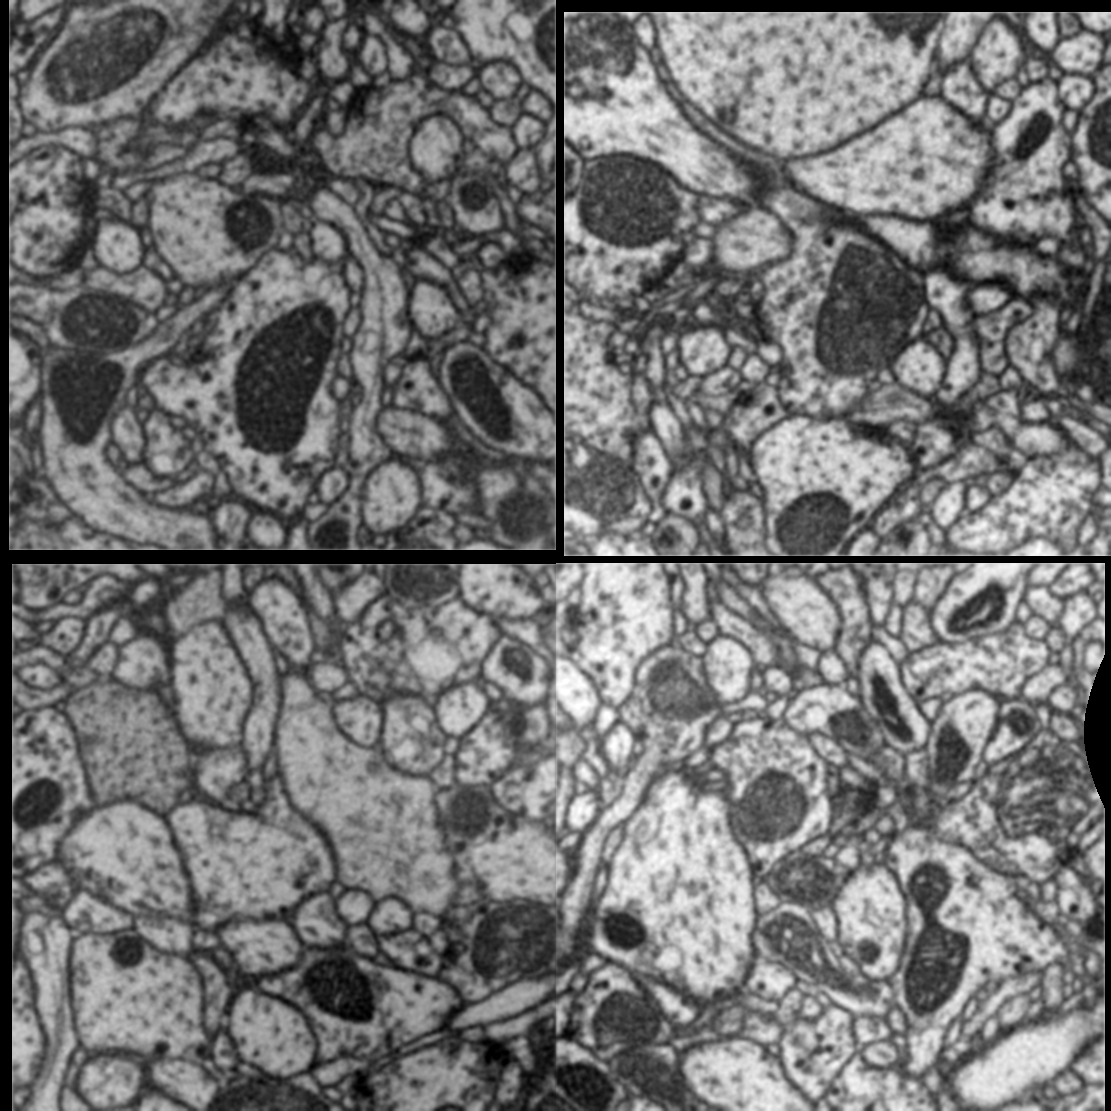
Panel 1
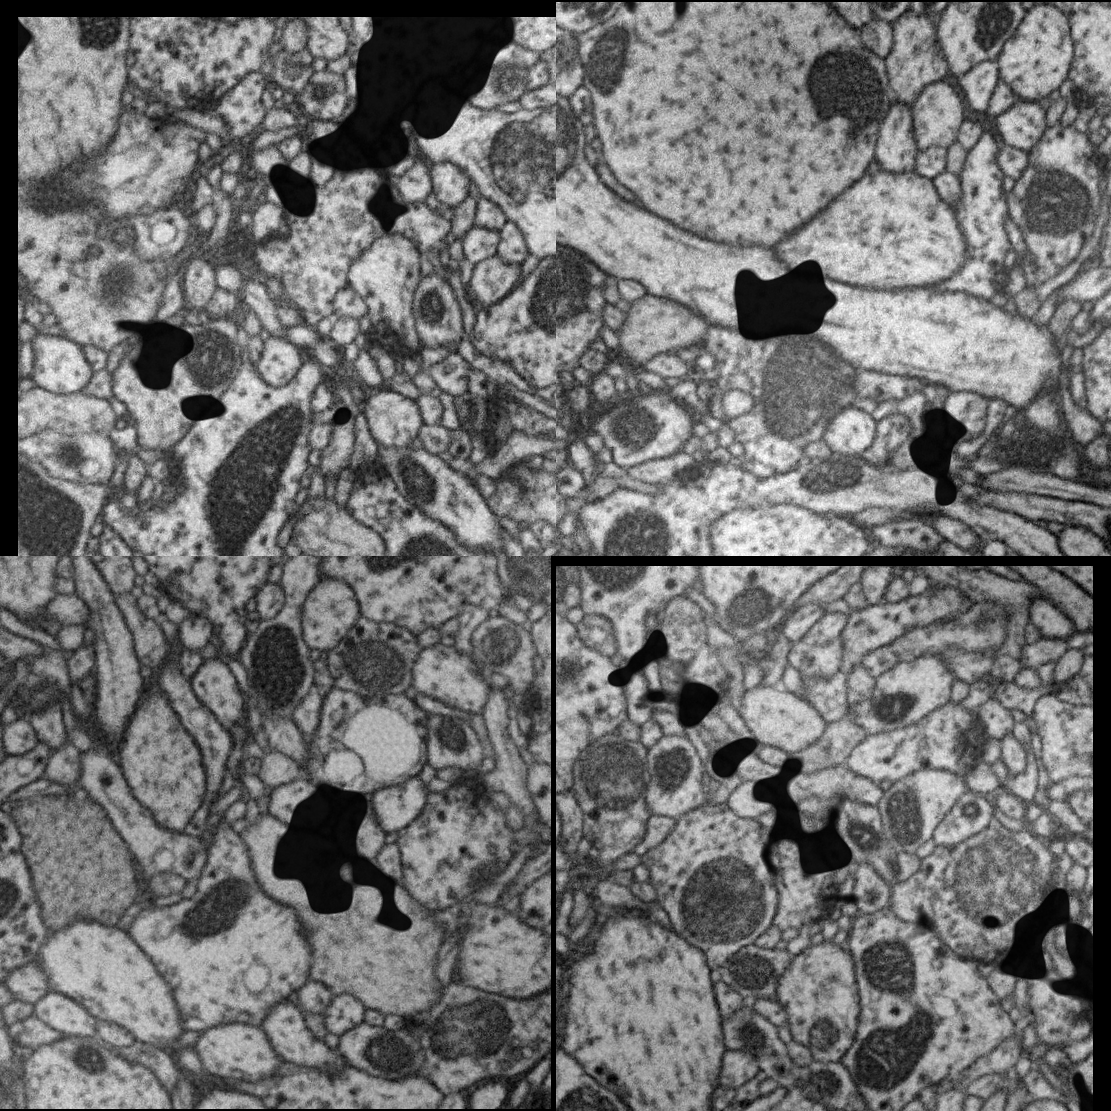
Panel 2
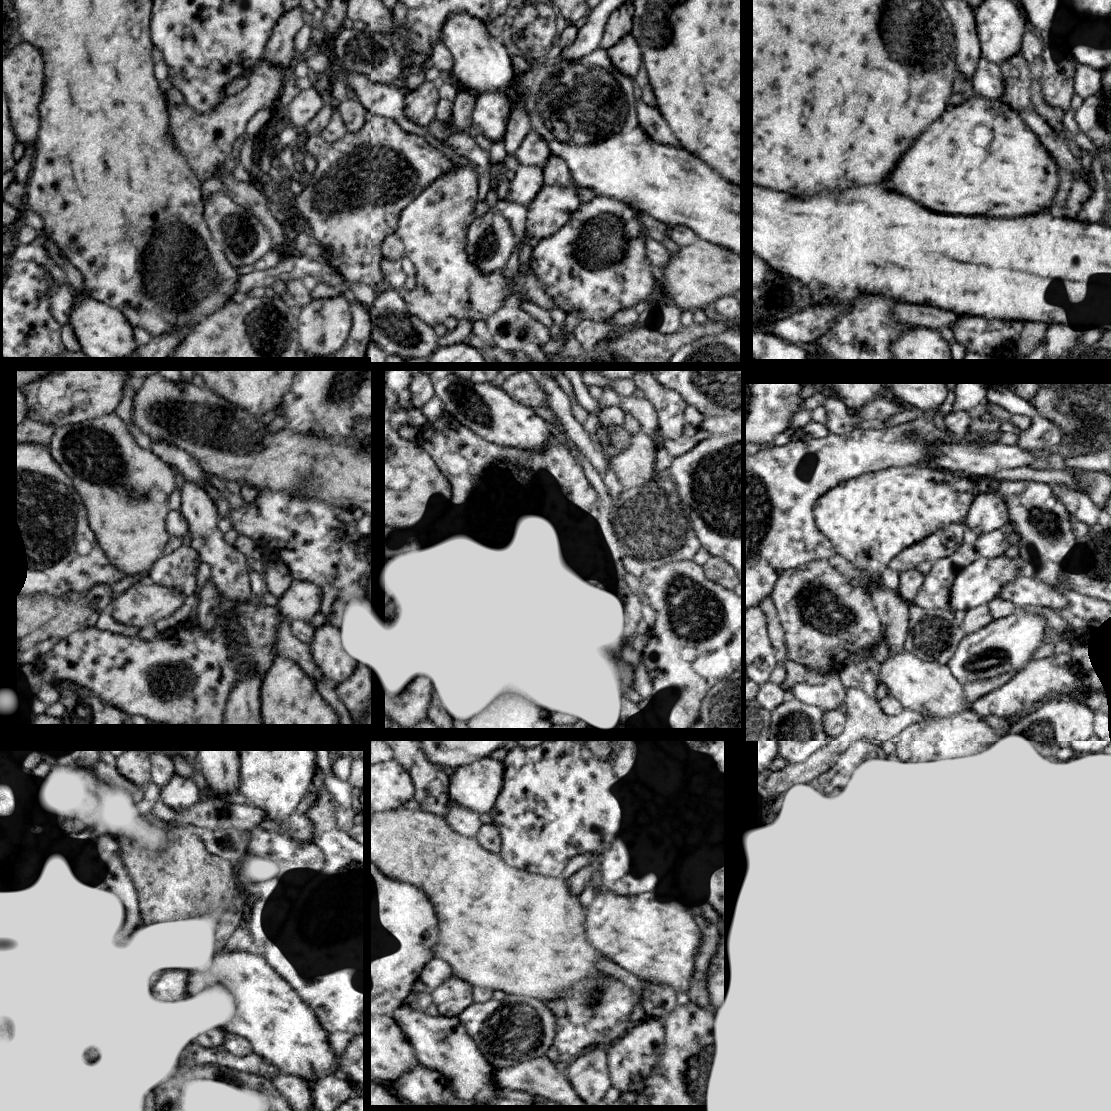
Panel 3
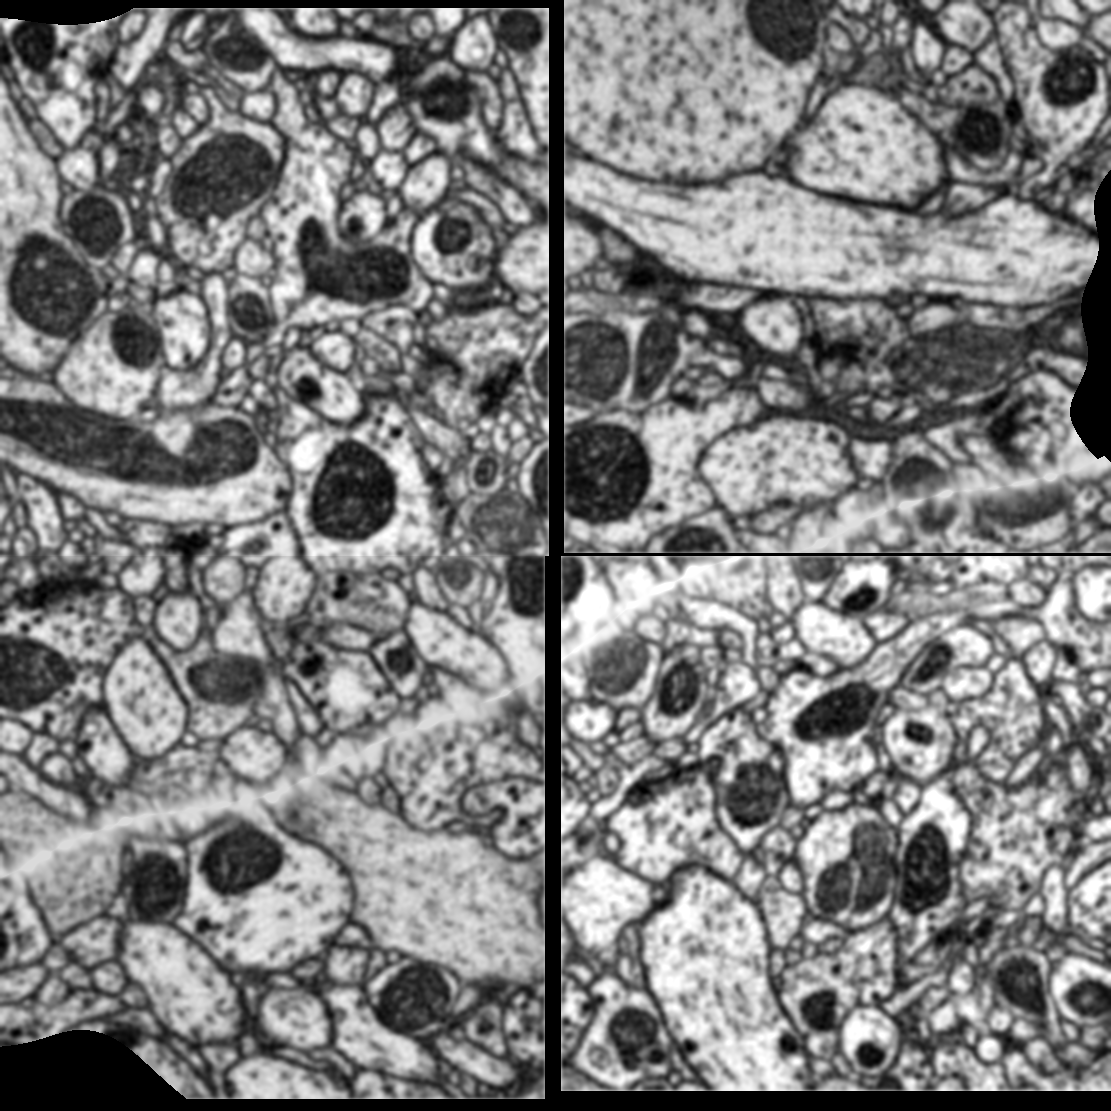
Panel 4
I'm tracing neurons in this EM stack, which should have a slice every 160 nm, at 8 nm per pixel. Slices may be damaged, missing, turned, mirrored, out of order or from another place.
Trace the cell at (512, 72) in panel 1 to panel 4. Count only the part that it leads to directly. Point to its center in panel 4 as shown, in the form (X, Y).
(354, 95)

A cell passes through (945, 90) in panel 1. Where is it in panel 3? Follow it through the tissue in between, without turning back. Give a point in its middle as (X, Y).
(968, 53)

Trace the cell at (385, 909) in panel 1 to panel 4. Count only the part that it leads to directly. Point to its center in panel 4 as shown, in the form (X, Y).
(345, 966)

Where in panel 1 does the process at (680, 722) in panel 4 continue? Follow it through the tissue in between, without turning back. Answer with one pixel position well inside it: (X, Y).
(727, 664)

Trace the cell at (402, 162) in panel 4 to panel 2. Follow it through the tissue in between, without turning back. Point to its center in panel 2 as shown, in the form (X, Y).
(479, 243)

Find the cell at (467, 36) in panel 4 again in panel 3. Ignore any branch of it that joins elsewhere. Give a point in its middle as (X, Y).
(625, 55)

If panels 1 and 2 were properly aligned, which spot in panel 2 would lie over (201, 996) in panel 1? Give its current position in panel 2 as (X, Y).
(156, 1094)

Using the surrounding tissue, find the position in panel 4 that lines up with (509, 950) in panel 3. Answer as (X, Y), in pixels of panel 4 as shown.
(409, 913)

